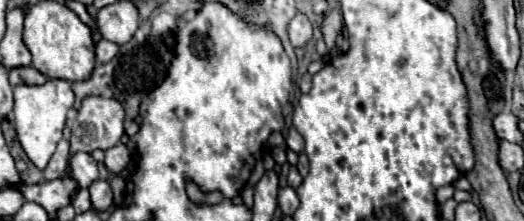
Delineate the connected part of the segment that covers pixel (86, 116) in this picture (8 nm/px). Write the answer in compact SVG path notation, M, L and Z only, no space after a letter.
M88 96L78 110L76 120L72 122L72 138L70 138L70 158L76 152L94 152L96 148L108 150L120 142L124 134L124 110L122 104L114 98Z

